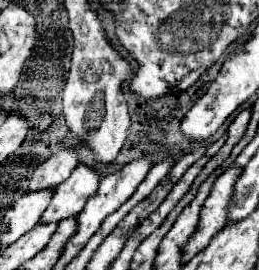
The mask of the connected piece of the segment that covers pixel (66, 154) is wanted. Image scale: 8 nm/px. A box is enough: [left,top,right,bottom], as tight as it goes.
[29,147,79,189]

